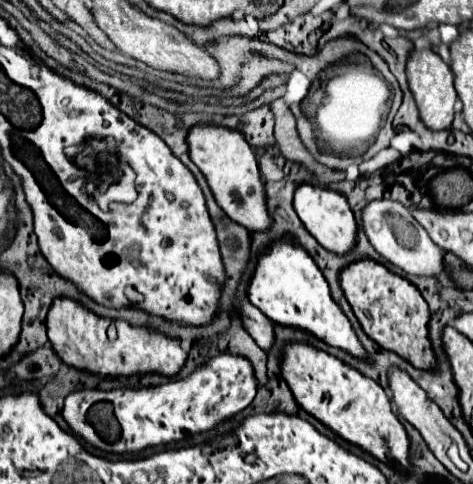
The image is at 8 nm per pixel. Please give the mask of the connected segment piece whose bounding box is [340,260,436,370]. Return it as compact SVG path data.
M360 260L344 268L340 274L340 284L362 330L378 346L396 352L400 358L408 360L420 370L432 370L432 366L436 366L432 342L428 342L428 304L418 294L414 284L398 274L392 274L388 268L374 260Z

